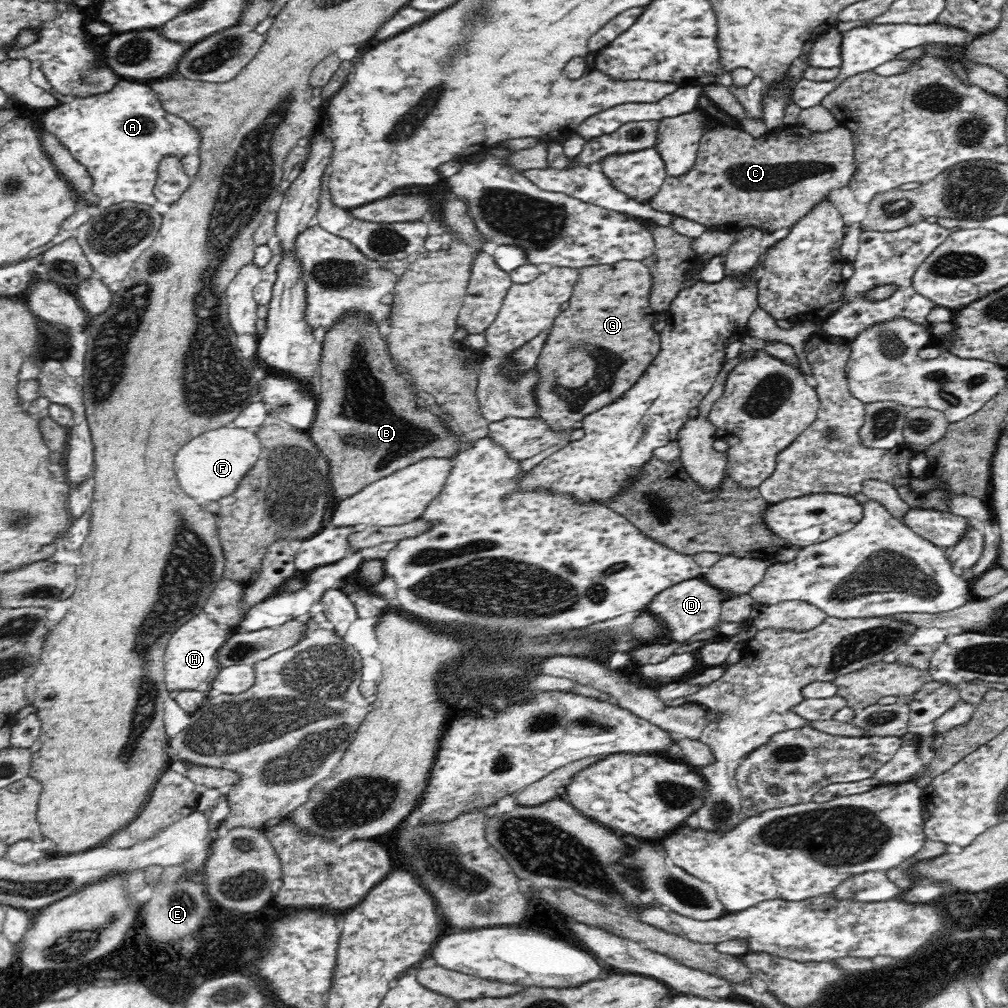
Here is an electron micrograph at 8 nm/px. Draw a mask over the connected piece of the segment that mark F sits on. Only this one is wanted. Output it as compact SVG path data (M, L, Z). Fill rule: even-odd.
M232 425L218 428L190 440L184 448L180 448L176 454L176 476L184 492L198 502L219 501L238 490L241 480L257 463L261 452L260 440L245 428L232 428Z

